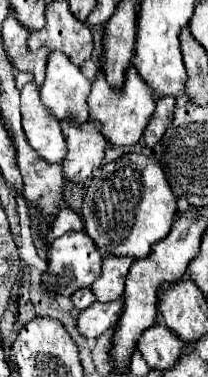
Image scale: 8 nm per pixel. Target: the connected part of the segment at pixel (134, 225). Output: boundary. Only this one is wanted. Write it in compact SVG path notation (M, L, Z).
M125 154L101 168L101 176L87 182L83 200L85 232L103 258L127 256L147 258L151 246L171 232L177 214L177 198L165 182L165 174L155 158L145 154Z

